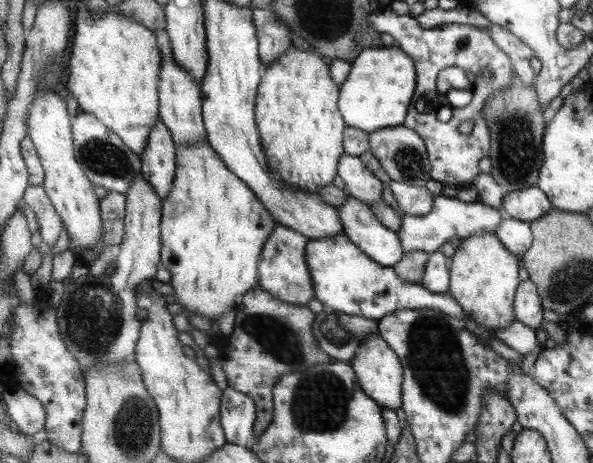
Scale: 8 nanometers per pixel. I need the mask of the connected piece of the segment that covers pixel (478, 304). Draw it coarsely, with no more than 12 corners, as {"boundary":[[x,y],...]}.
{"boundary":[[495,232],[460,240],[448,293],[492,330],[514,322],[518,259]]}

